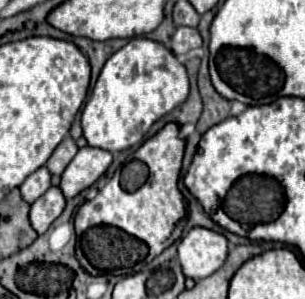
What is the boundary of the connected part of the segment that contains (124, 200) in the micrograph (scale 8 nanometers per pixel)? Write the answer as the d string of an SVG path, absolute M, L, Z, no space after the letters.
M168 123L162 131L158 131L154 137L150 137L146 143L138 147L134 157L138 157L142 163L148 165L148 181L134 193L128 193L120 187L120 175L116 173L92 201L86 201L78 213L74 216L74 228L76 235L80 237L88 227L94 225L114 225L132 237L138 237L140 241L146 241L148 255L146 261L152 261L156 255L160 255L166 247L170 247L174 241L180 239L184 229L184 197L178 189L178 177L182 167L182 155L184 155L184 141L178 137L178 125Z

